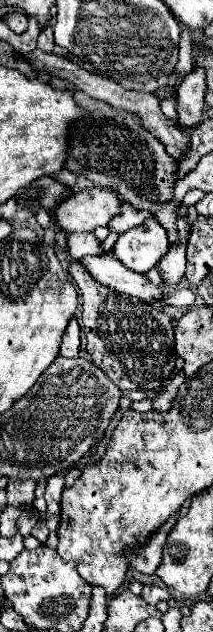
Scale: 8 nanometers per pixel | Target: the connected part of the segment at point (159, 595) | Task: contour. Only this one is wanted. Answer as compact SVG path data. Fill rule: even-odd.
M146 585L141 593L141 597L146 599L146 603L154 606L158 605L160 601L170 601L172 599L172 595L170 595L168 589L156 587L156 585Z

